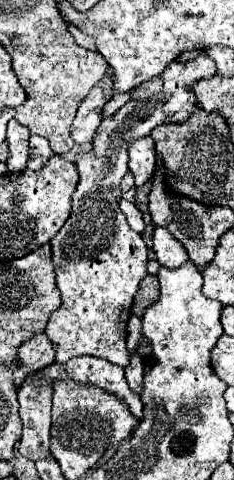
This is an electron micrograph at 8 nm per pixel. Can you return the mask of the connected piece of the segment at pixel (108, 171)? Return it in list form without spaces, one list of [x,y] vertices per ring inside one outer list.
[[[201,53],[195,61],[179,63],[173,61],[167,65],[167,69],[139,85],[135,89],[135,97],[127,101],[113,117],[103,119],[97,137],[93,139],[93,147],[89,153],[79,153],[77,155],[77,169],[79,169],[79,183],[73,193],[73,211],[67,223],[59,229],[59,233],[51,239],[51,249],[53,249],[53,265],[55,265],[55,275],[57,275],[57,287],[61,291],[63,305],[51,315],[45,335],[57,345],[57,361],[69,361],[71,357],[77,355],[93,355],[107,359],[119,367],[129,365],[129,351],[125,347],[125,337],[127,337],[127,321],[131,317],[131,305],[133,297],[137,293],[139,281],[147,275],[147,245],[141,239],[139,233],[131,231],[127,225],[123,213],[117,209],[119,199],[121,199],[121,189],[119,183],[123,175],[129,171],[128,167],[128,145],[135,141],[137,137],[147,137],[155,127],[165,125],[165,123],[185,123],[193,111],[195,111],[195,95],[191,91],[191,85],[195,85],[199,79],[209,79],[217,75],[217,65],[215,61]]]

